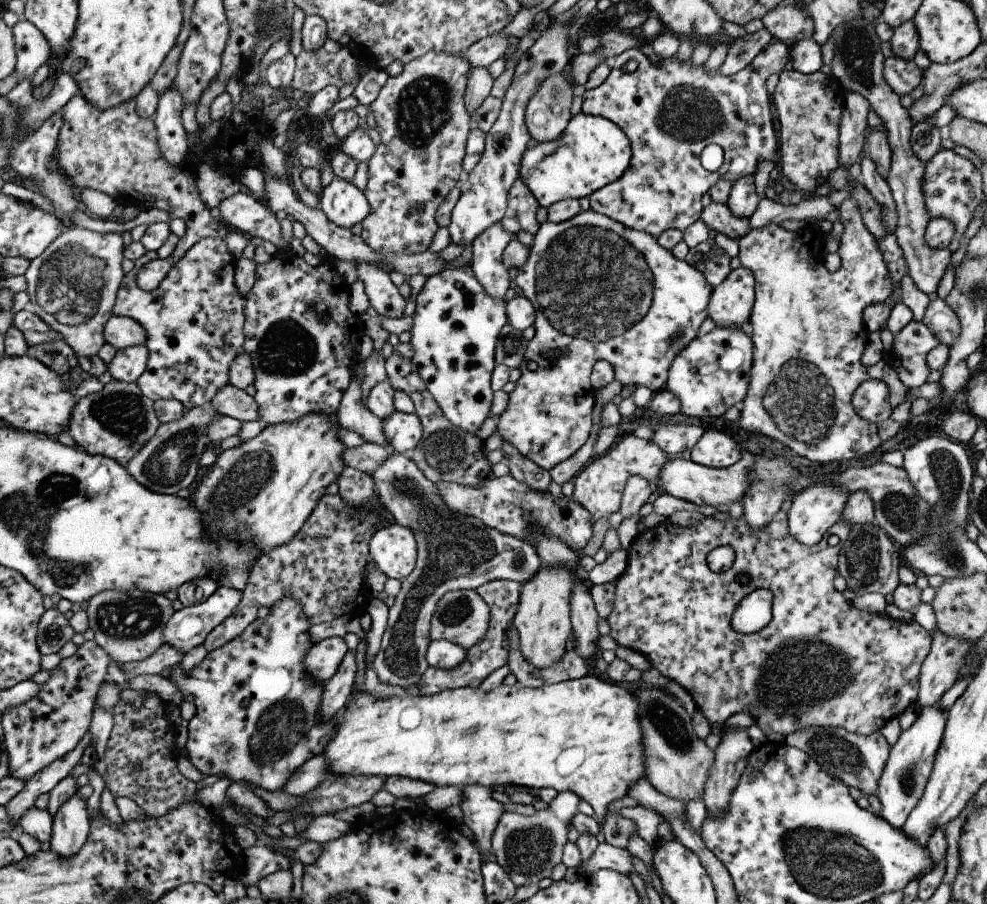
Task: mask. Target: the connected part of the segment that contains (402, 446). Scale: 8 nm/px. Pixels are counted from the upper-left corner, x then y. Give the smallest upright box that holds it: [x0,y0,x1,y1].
[382,409,423,452]

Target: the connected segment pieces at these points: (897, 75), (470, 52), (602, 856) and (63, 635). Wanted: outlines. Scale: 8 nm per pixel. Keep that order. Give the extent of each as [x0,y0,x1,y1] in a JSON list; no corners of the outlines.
[[883,56,924,97],[462,35,508,69],[579,842,635,876],[37,606,75,654]]

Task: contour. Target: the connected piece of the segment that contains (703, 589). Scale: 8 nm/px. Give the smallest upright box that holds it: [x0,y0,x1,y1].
[606,509,931,737]

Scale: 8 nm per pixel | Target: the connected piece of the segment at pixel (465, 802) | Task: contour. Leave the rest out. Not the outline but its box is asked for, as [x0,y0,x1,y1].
[460,786,537,856]

